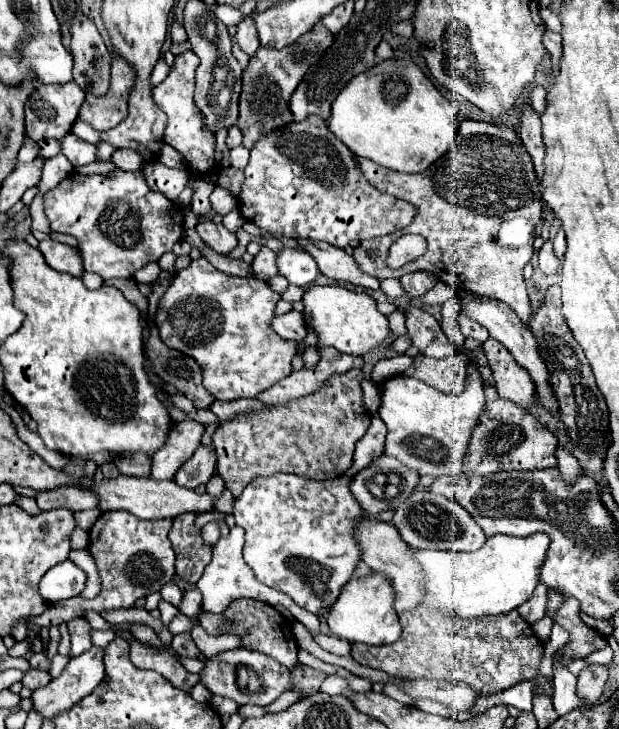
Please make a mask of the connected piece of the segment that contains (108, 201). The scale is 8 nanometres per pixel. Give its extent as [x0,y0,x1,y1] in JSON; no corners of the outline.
[44,170,184,280]

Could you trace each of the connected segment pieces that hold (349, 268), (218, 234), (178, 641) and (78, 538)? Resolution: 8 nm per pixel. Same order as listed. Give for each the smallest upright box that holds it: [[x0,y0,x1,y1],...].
[[296,240,380,290],[196,222,238,254],[172,634,200,658],[70,527,89,549]]

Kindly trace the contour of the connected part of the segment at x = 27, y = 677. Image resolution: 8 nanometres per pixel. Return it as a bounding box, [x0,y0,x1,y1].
[22,670,50,690]

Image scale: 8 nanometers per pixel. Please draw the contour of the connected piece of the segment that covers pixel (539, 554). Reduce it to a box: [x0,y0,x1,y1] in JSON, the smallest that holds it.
[416,534,550,618]

